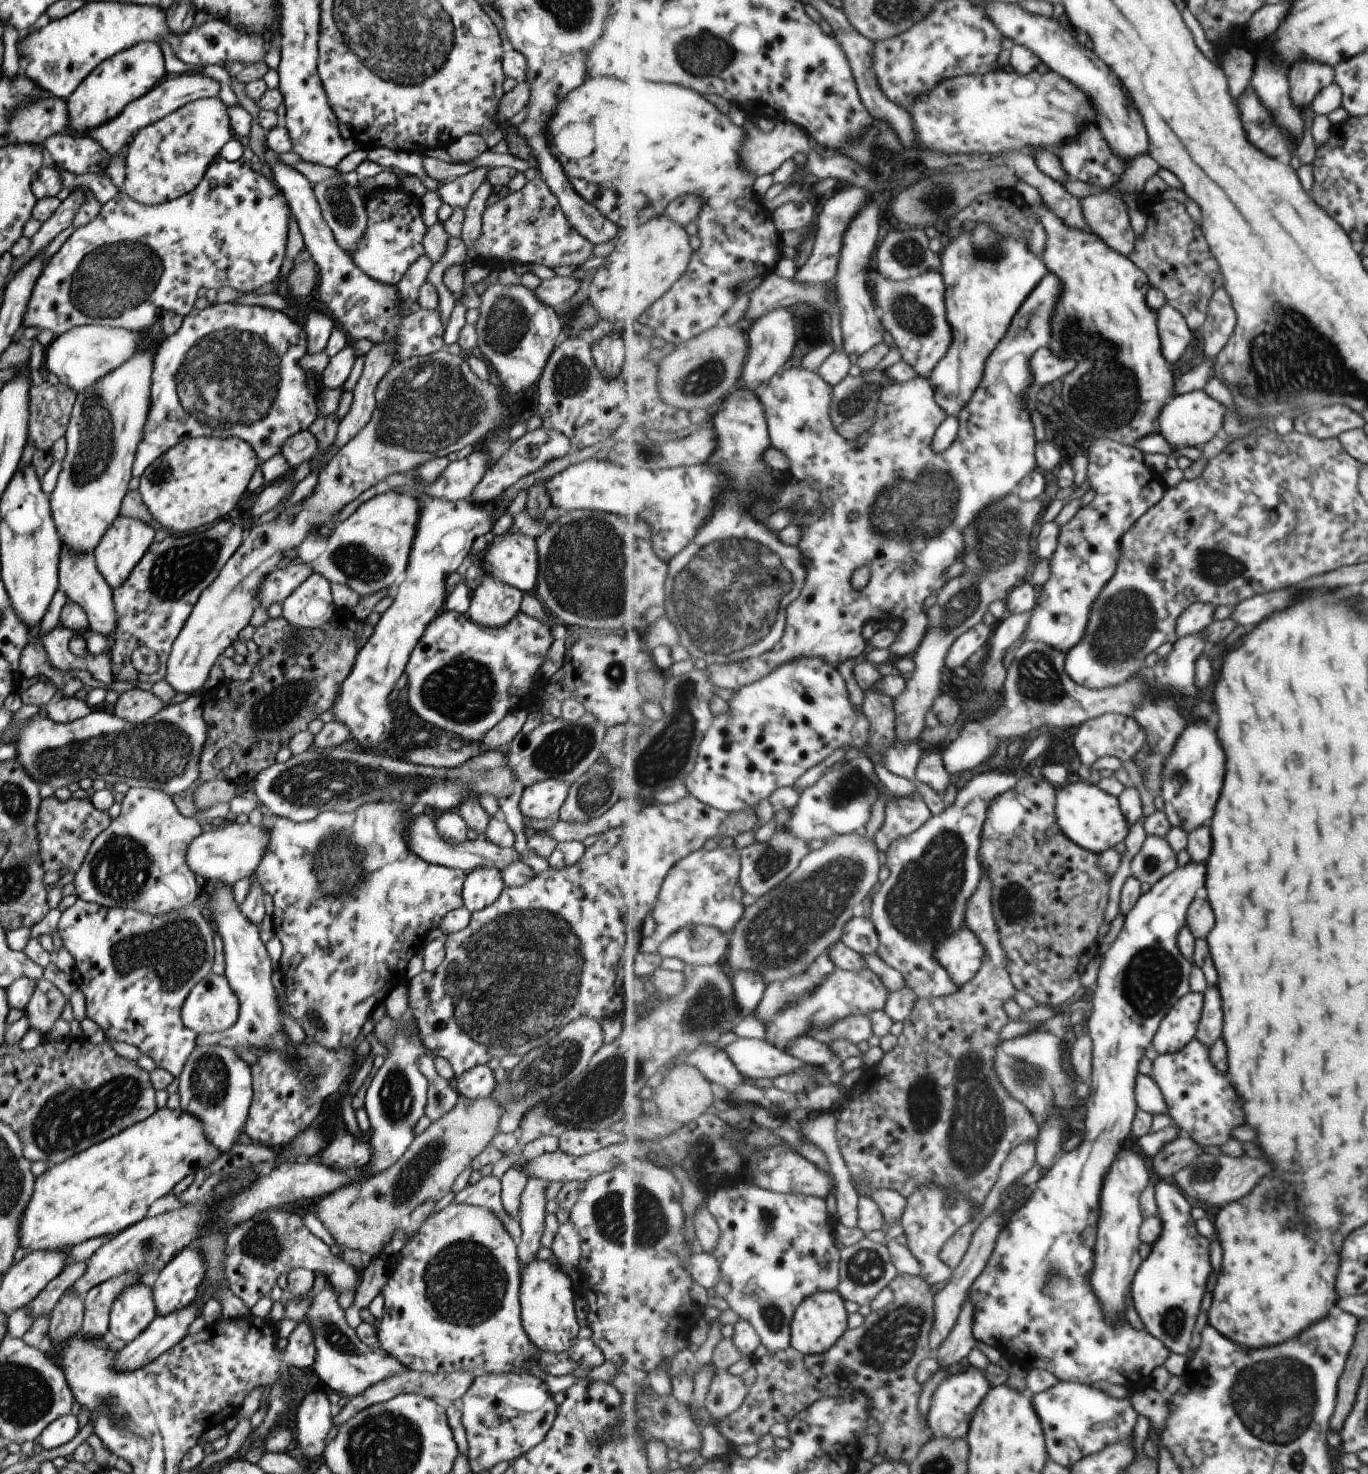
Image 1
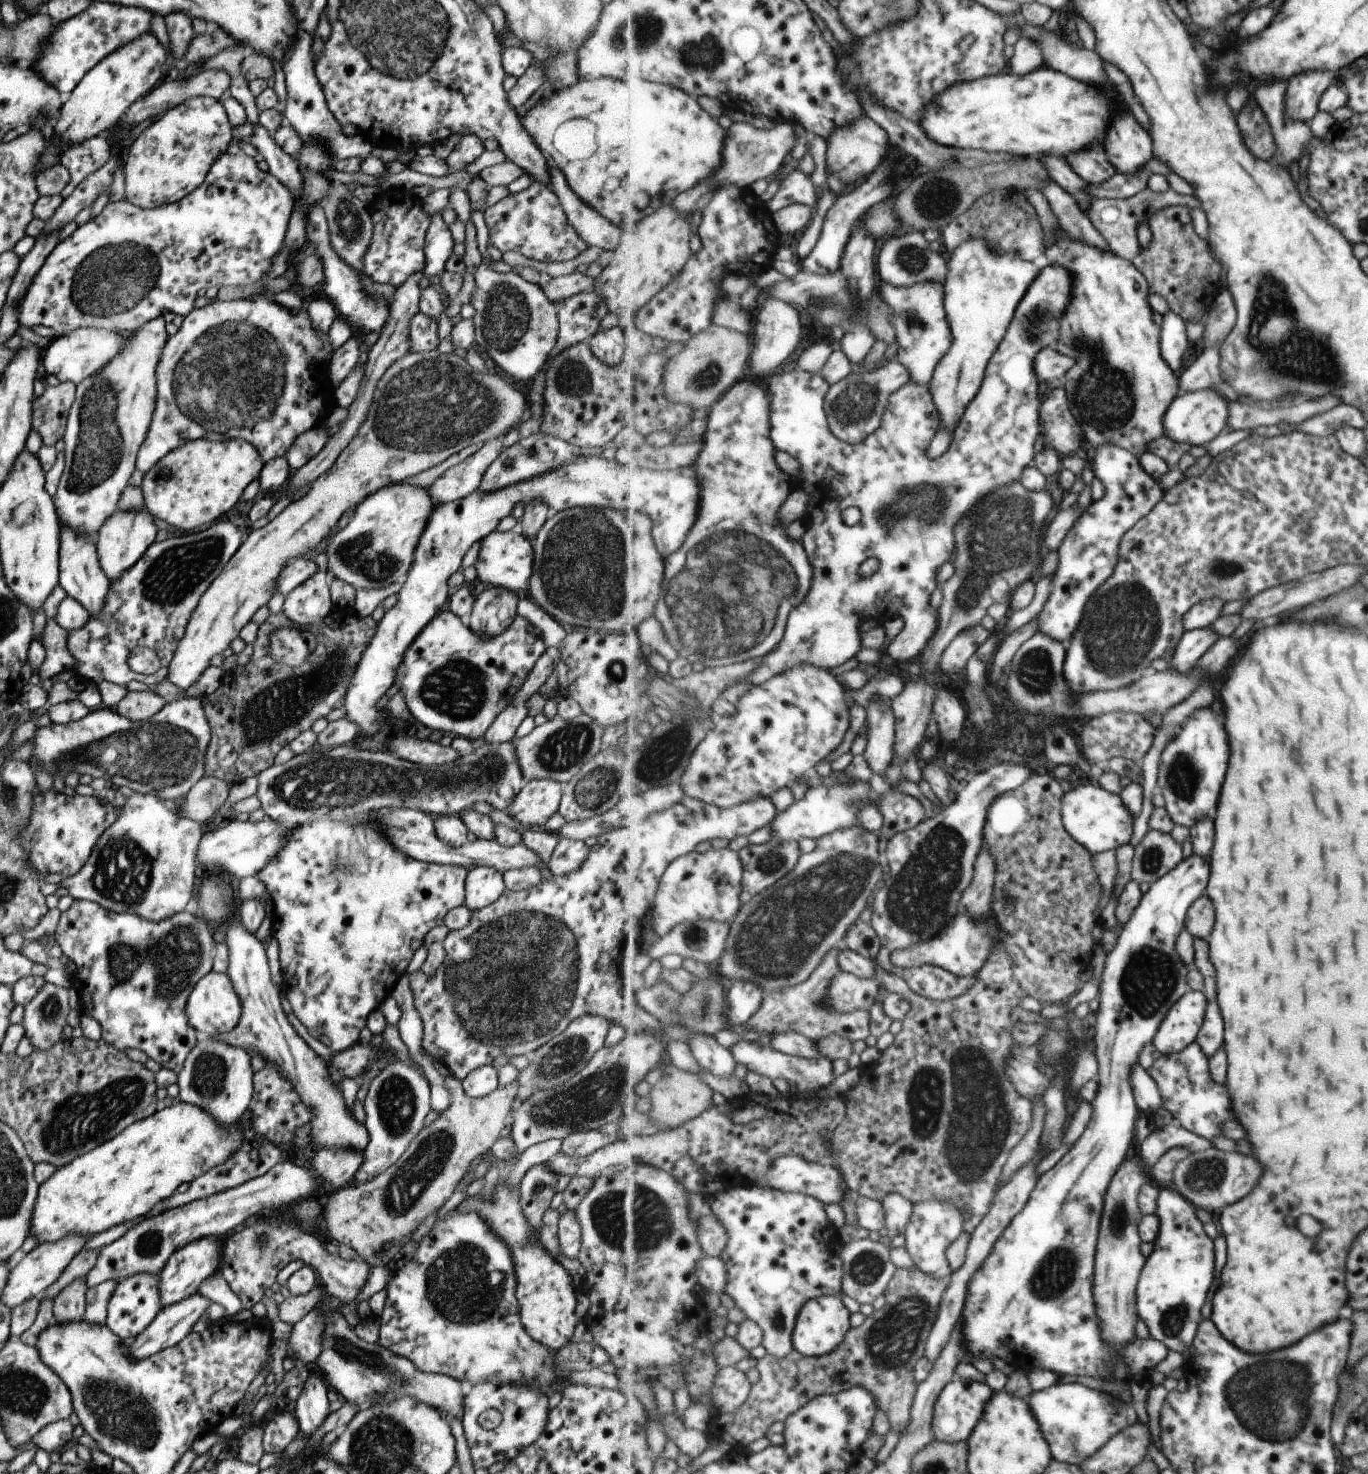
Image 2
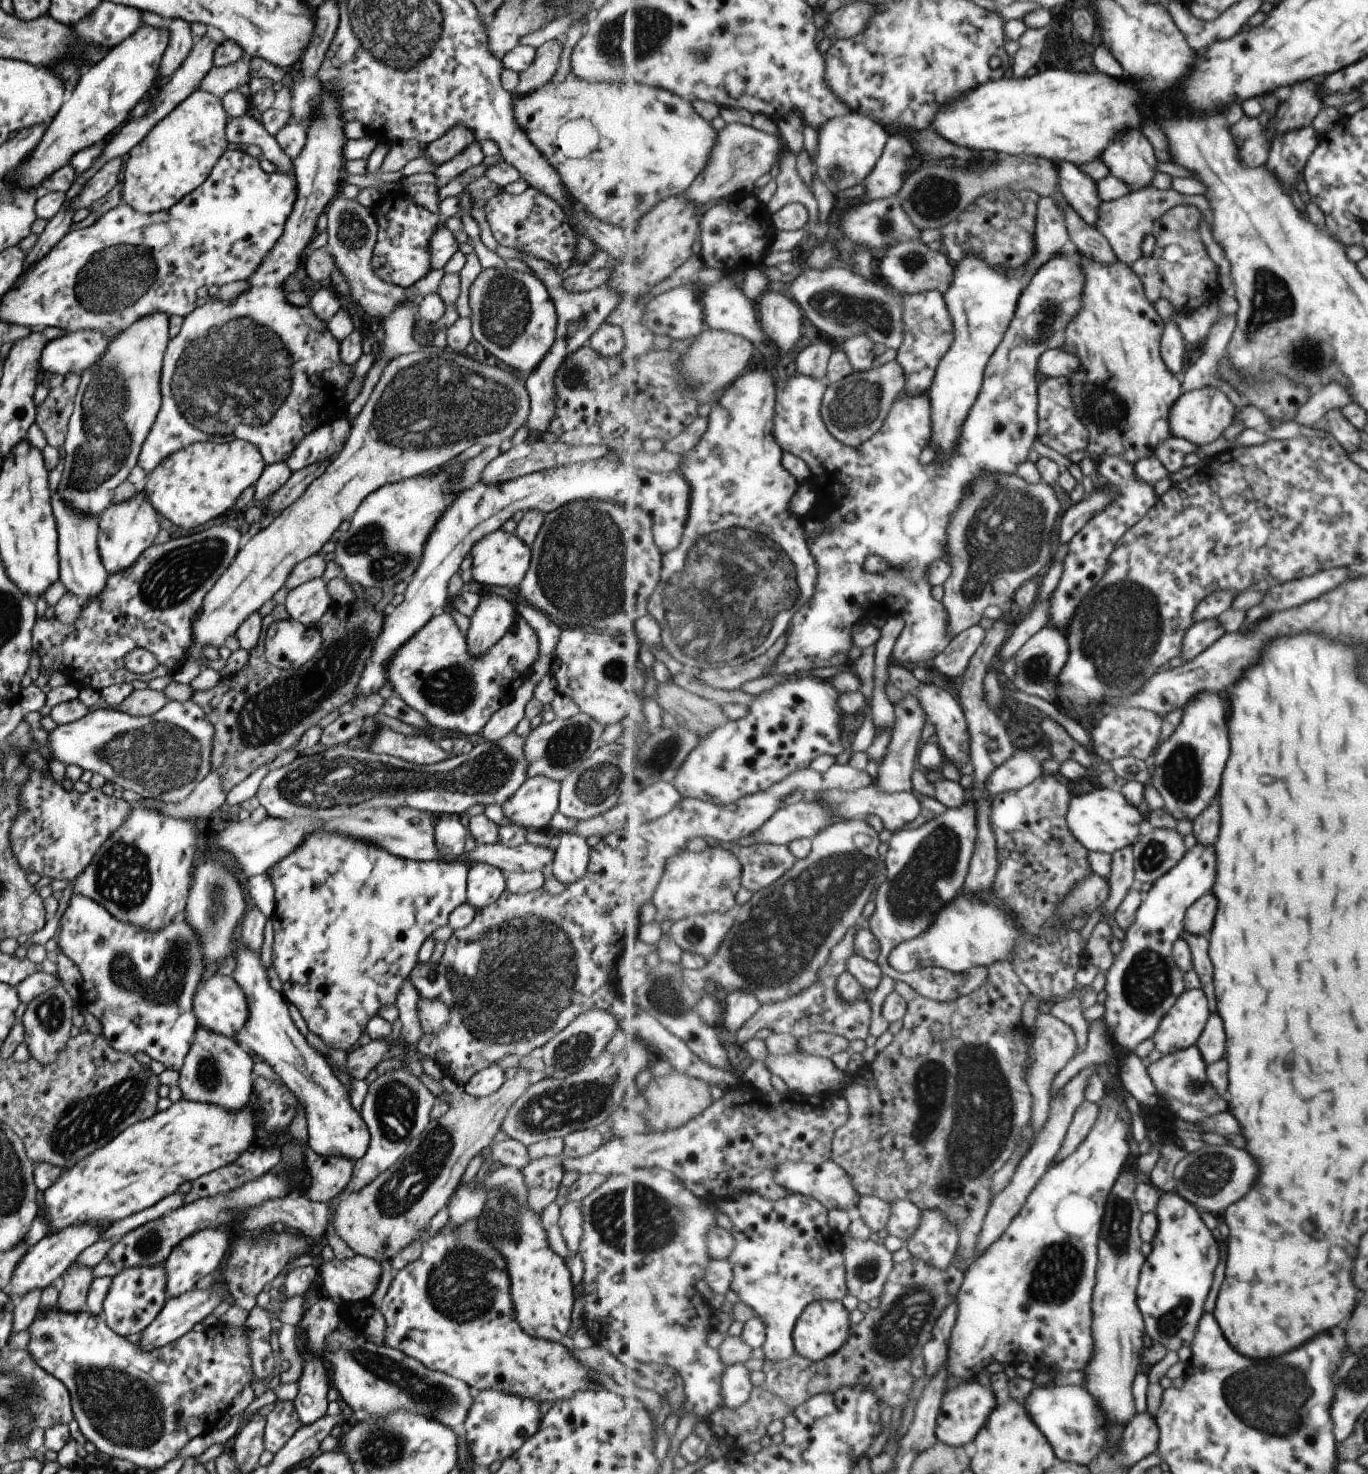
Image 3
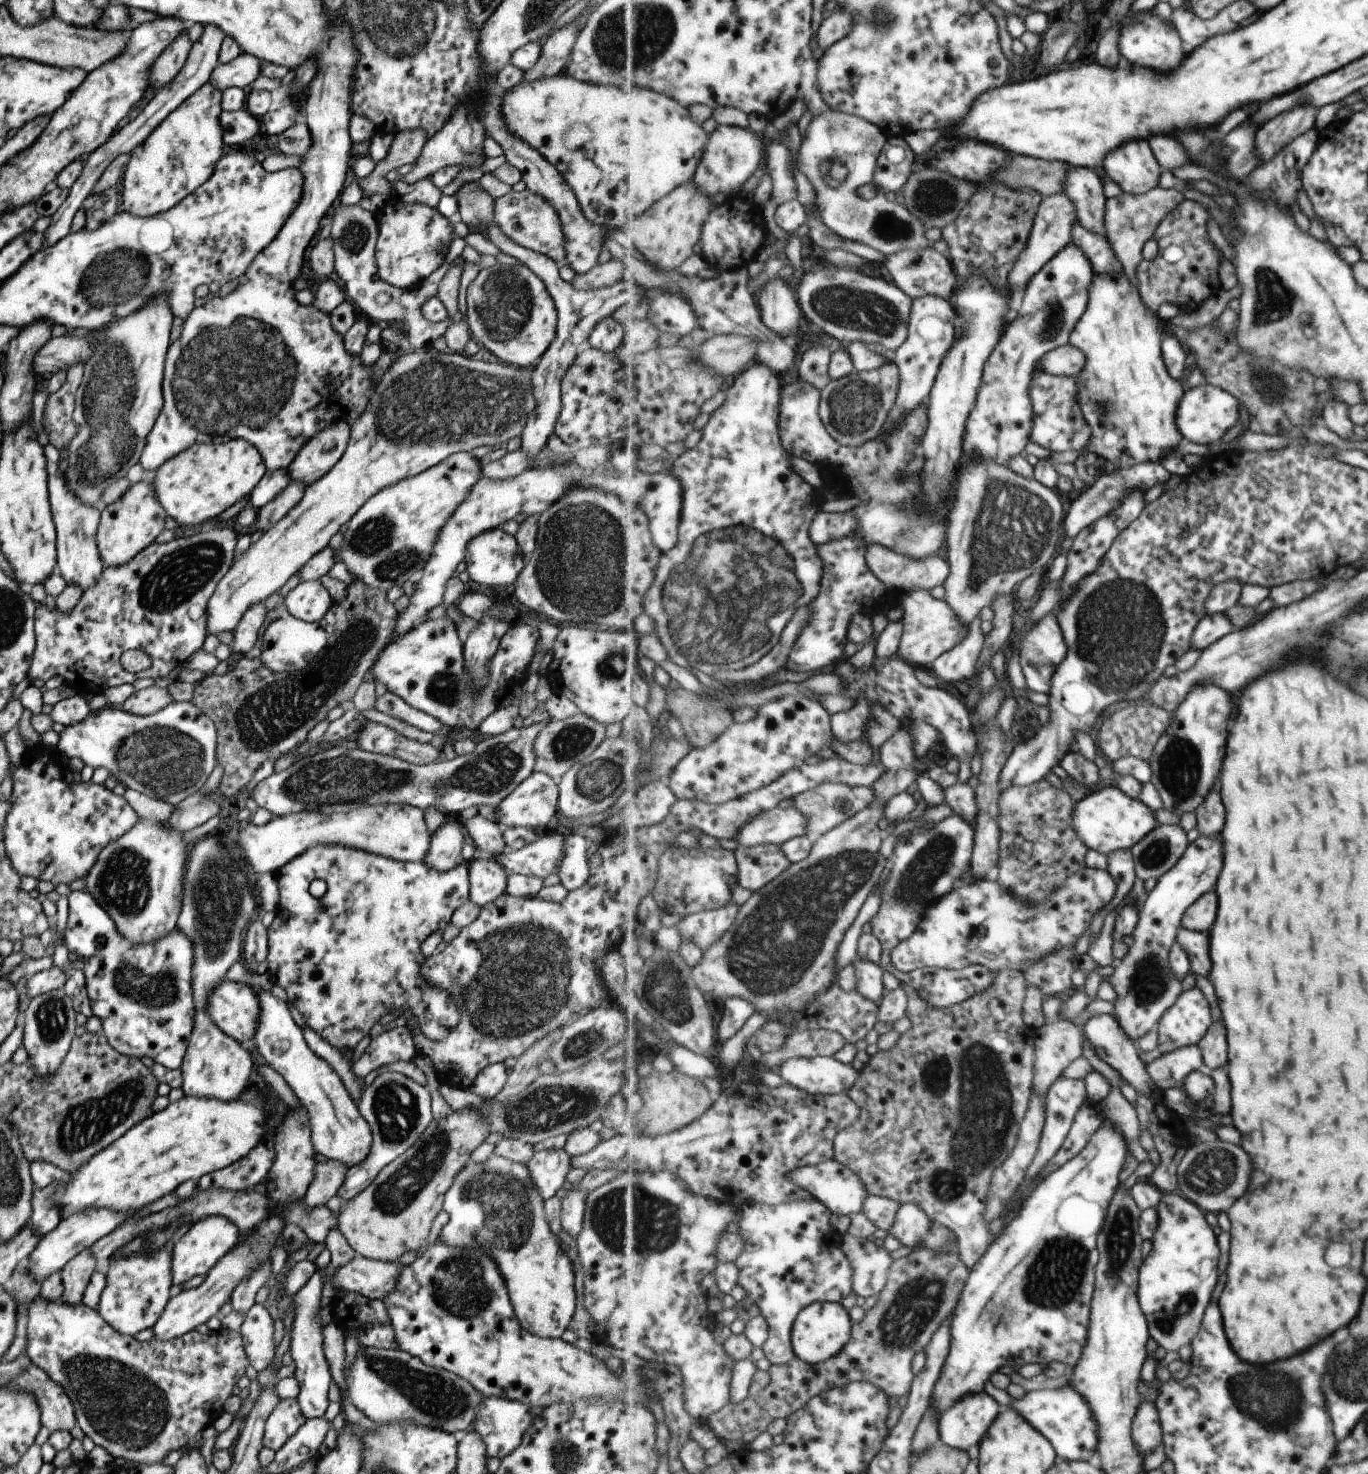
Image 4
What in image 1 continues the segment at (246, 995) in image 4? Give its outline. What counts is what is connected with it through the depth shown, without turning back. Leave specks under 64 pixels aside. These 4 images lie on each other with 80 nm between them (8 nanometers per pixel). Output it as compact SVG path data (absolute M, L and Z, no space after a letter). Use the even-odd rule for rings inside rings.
M208 973L199 980L185 998L179 1012L181 1024L195 1035L202 1033L219 1033L233 1026L238 1018L239 1004L227 980L223 975Z

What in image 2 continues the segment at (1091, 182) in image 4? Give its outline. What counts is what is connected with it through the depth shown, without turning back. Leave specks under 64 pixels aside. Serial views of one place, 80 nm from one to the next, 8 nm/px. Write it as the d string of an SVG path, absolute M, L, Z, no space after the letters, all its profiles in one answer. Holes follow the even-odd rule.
M1056 155L1045 156L1041 158L1041 162L1047 166L1047 172L1051 176L1051 181L1057 182L1062 188L1065 188L1069 194L1073 194L1079 205L1083 207L1085 213L1089 212L1089 204L1092 196L1087 192L1089 183L1085 182L1063 157Z

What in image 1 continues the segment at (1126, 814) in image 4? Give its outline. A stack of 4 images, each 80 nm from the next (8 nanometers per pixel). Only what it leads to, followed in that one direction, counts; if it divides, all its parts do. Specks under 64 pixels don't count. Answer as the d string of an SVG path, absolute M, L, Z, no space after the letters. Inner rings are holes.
M1078 780L1057 792L1056 818L1060 828L1077 846L1101 854L1117 848L1129 836L1129 822L1121 810L1120 800L1107 794L1098 785Z

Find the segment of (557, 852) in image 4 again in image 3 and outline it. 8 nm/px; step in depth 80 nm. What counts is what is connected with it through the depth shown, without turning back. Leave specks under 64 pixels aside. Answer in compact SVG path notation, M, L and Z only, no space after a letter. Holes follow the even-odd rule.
M497 842L492 845L476 845L474 850L465 853L454 860L470 865L471 863L485 863L493 865L502 873L524 873L543 870L552 861L554 845L534 845L523 843L516 847L506 847Z

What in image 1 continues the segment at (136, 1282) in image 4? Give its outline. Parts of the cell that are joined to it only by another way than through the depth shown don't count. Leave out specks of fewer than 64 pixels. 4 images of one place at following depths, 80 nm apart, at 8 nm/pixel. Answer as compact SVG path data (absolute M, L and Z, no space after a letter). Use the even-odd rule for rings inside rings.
M140 1282L123 1290L109 1310L108 1337L128 1341L136 1338L156 1318L151 1288Z

